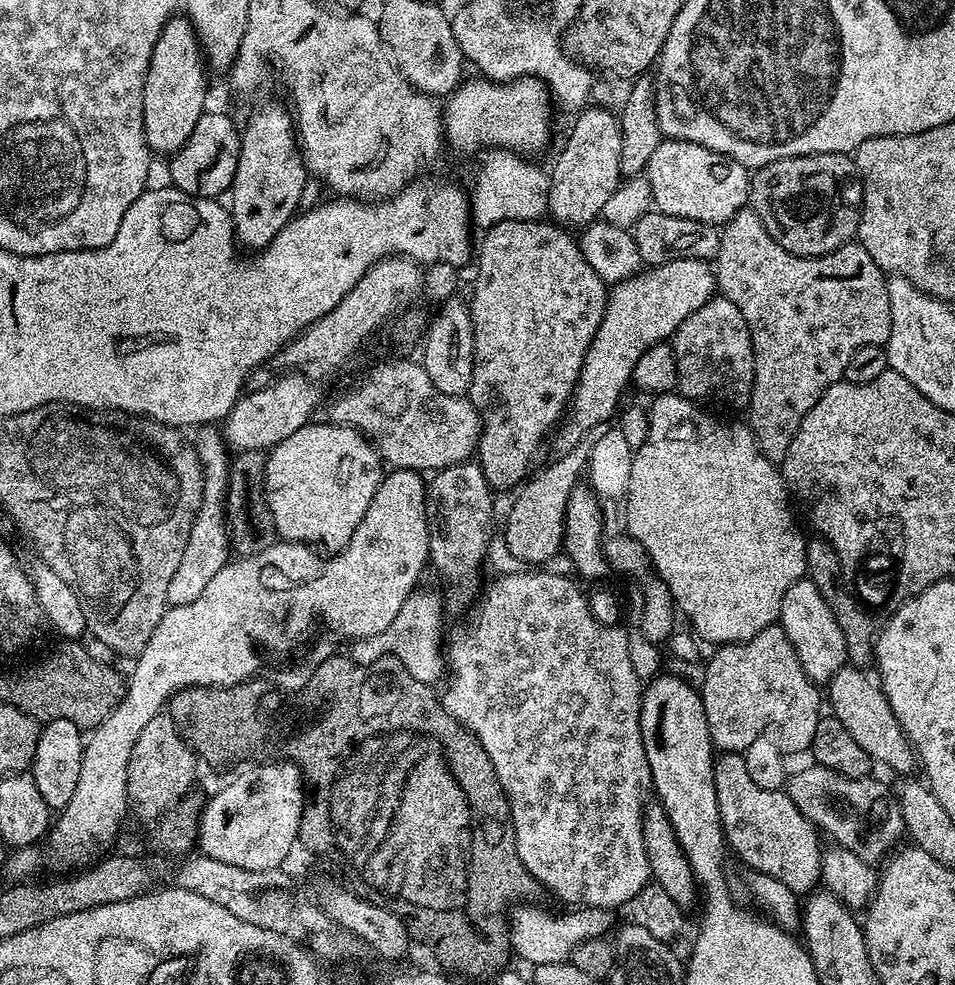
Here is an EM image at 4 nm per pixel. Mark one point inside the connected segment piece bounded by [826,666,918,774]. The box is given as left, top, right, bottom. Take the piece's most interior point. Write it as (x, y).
(857, 700)

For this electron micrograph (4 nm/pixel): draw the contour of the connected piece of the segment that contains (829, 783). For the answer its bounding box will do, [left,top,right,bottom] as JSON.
[786,763,905,862]

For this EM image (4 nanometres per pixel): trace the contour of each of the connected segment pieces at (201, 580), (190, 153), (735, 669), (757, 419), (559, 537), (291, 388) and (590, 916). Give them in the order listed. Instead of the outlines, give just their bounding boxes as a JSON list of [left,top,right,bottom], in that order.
[[168,426,230,604],[168,111,241,198],[698,623,822,753],[714,206,890,461],[487,422,610,574],[223,374,321,453],[508,902,613,966]]

